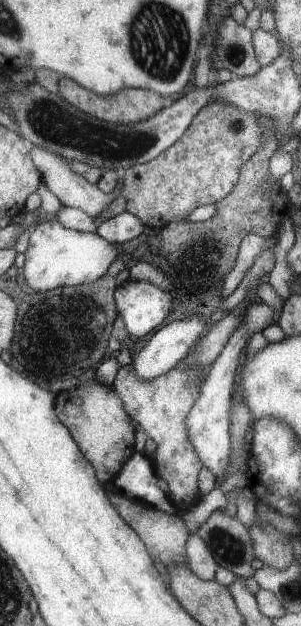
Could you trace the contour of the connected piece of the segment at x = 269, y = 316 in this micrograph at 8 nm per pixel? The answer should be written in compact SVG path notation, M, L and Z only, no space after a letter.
M263 301L253 302L244 313L235 332L230 335L228 343L222 349L219 357L212 363L209 376L204 379L204 385L187 417L188 436L203 460L204 467L213 472L218 480L226 478L231 472L229 459L229 404L233 396L235 374L239 371L246 346L254 333L263 331L277 320L276 311Z

